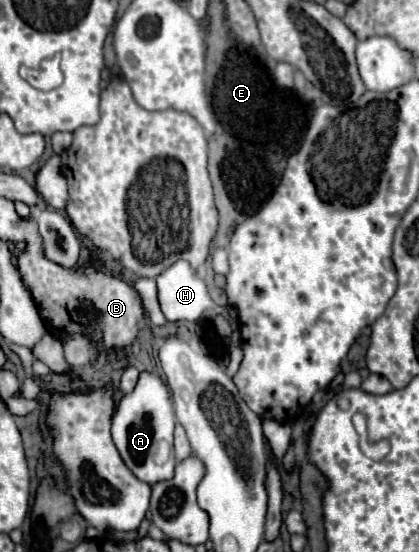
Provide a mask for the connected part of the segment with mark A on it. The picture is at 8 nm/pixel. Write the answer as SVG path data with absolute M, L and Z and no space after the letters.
M142 370L132 392L124 394L116 404L112 416L112 440L132 474L146 482L156 484L160 480L170 480L174 476L176 458L172 452L172 432L174 432L174 408L168 386L158 374Z

